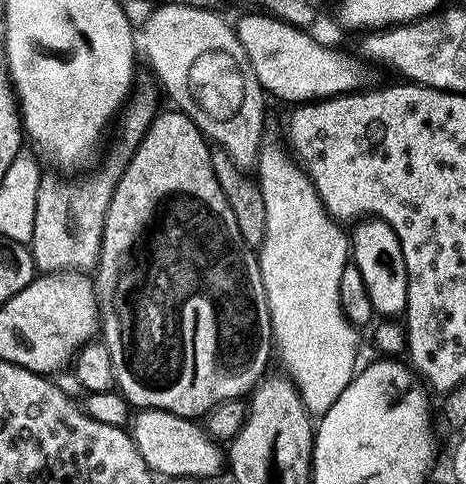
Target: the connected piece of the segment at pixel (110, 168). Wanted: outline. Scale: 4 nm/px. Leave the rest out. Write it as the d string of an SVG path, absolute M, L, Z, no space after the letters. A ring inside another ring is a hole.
M152 84L134 88L119 113L121 126L117 129L117 142L105 157L101 169L74 181L64 181L55 174L46 172L38 187L38 202L34 219L34 235L31 242L36 268L42 274L57 270L89 271L96 266L97 254L101 252L101 235L105 226L107 207L113 198L117 181L125 172L137 144L143 139L153 116L159 111L158 90Z

